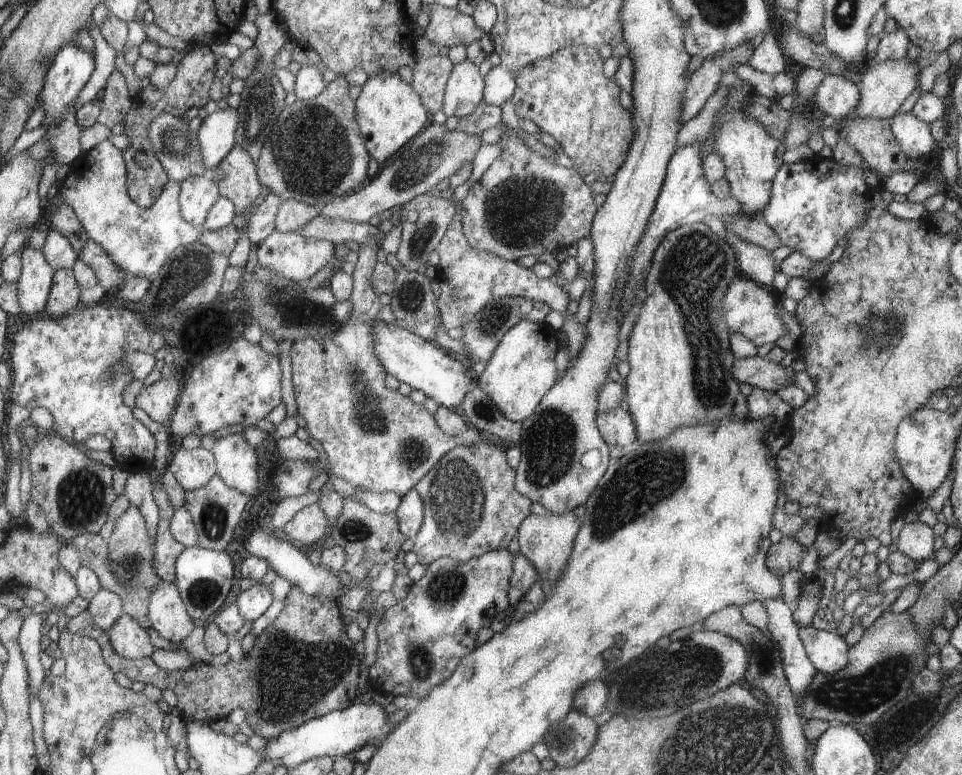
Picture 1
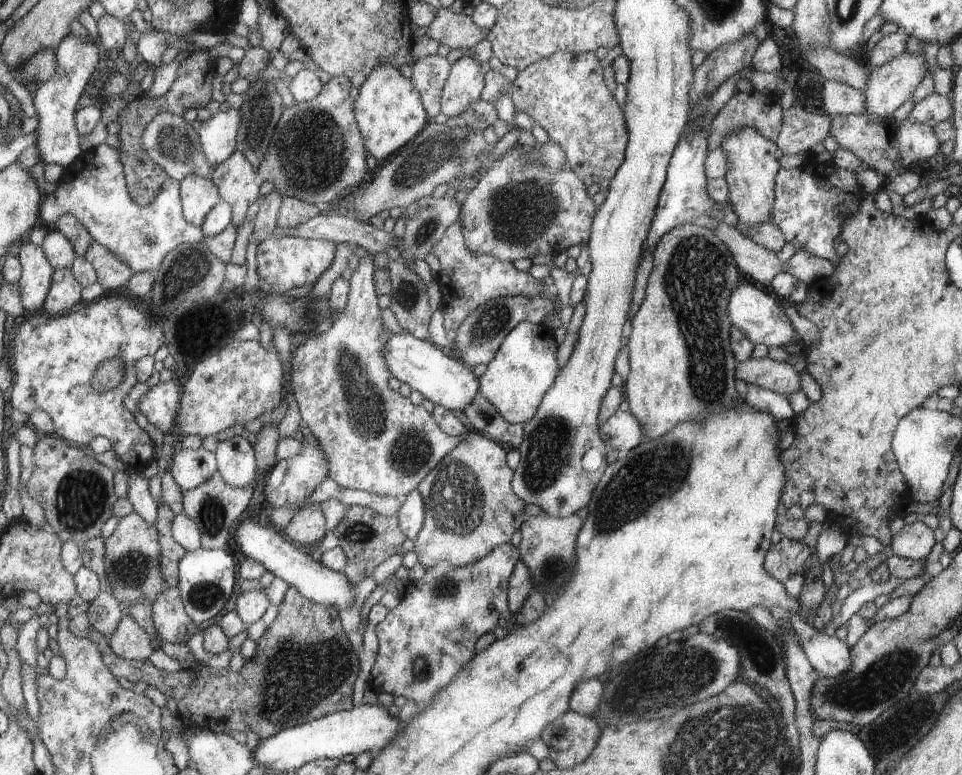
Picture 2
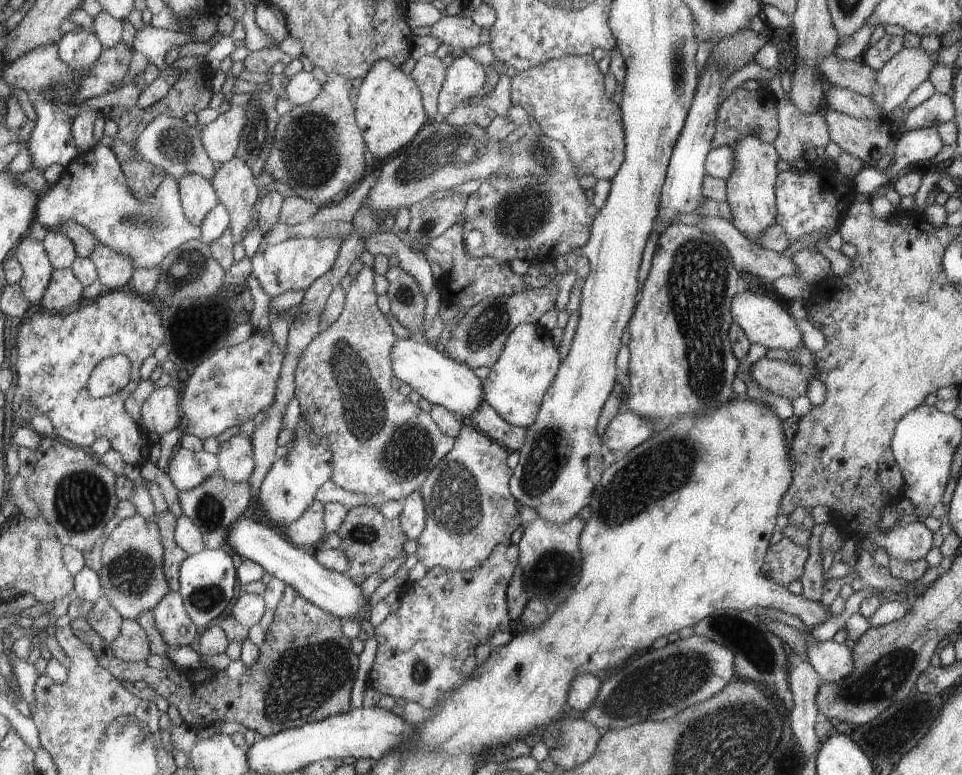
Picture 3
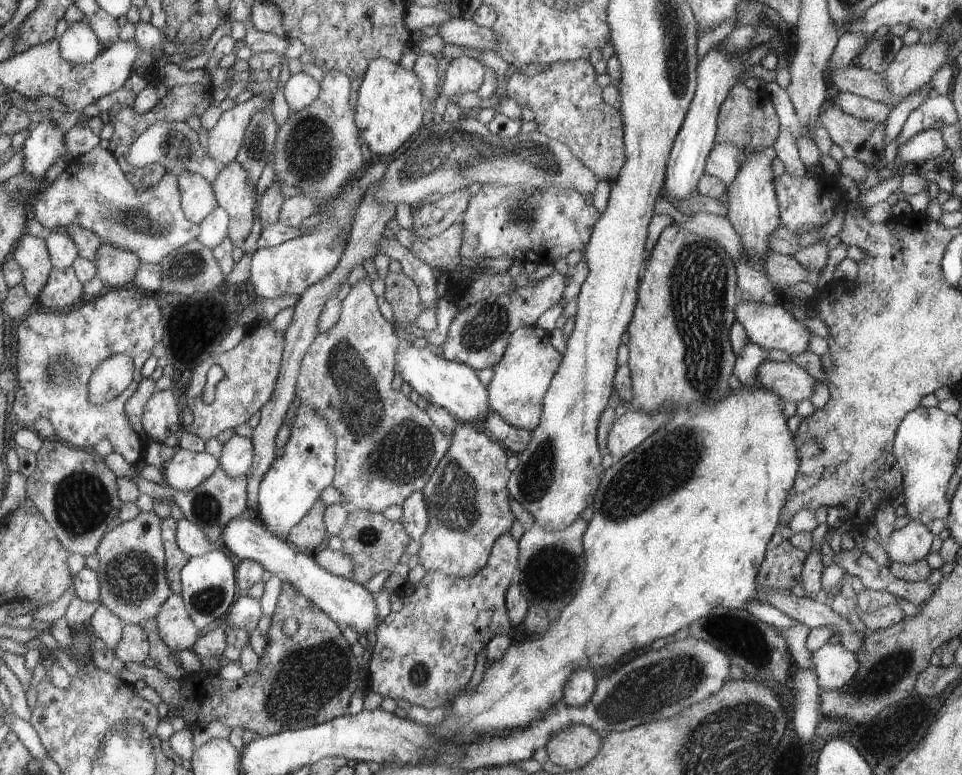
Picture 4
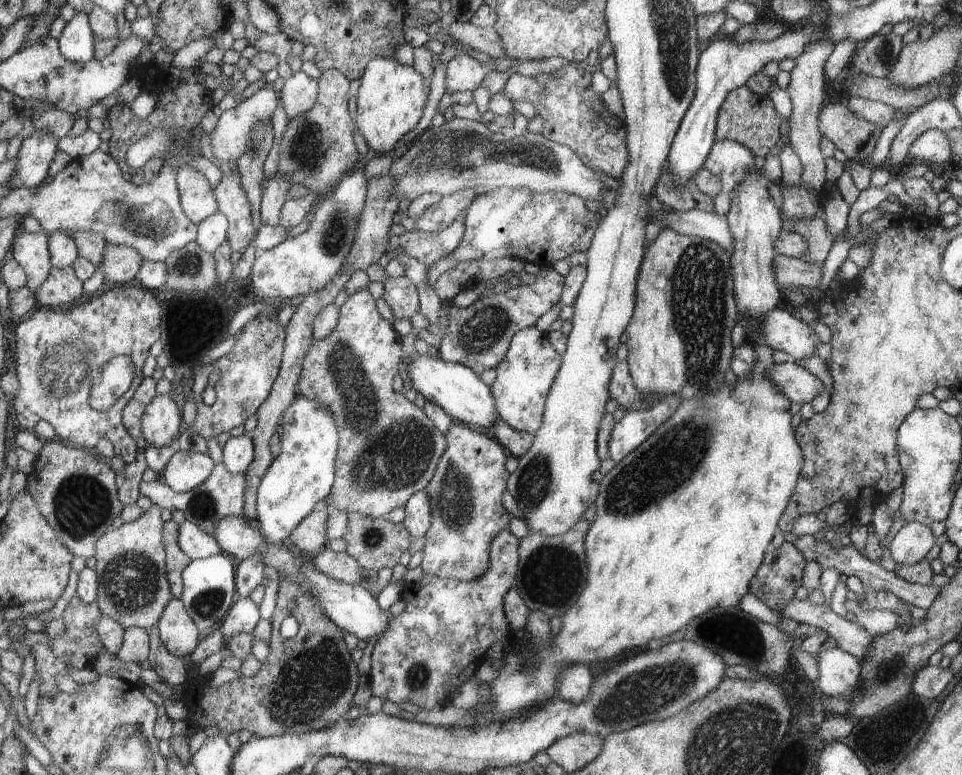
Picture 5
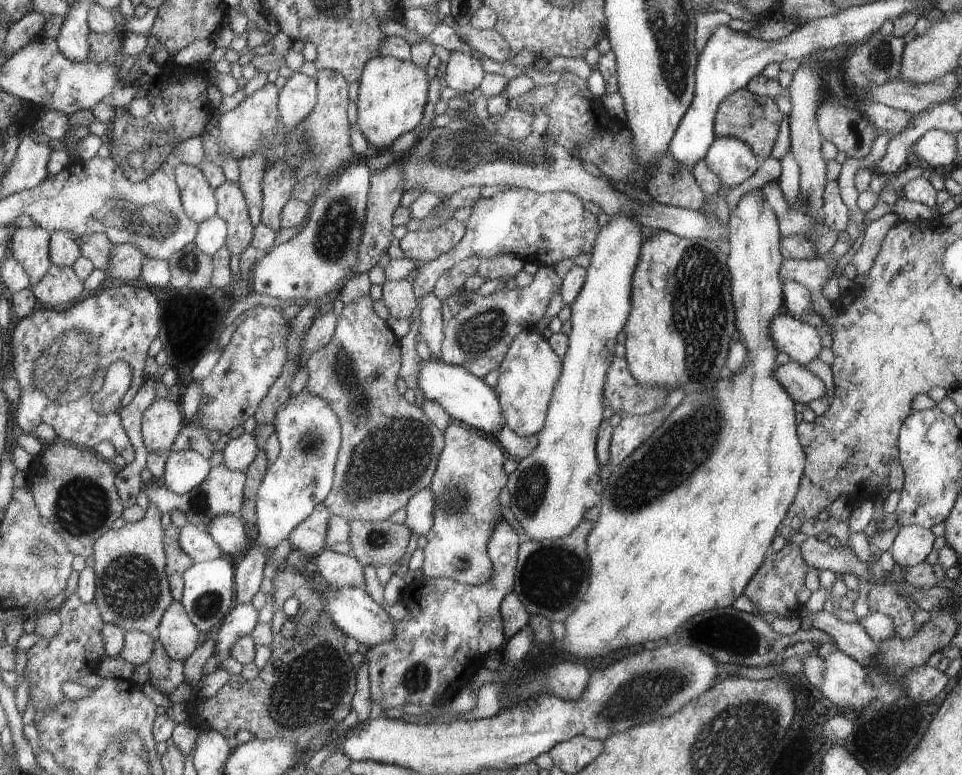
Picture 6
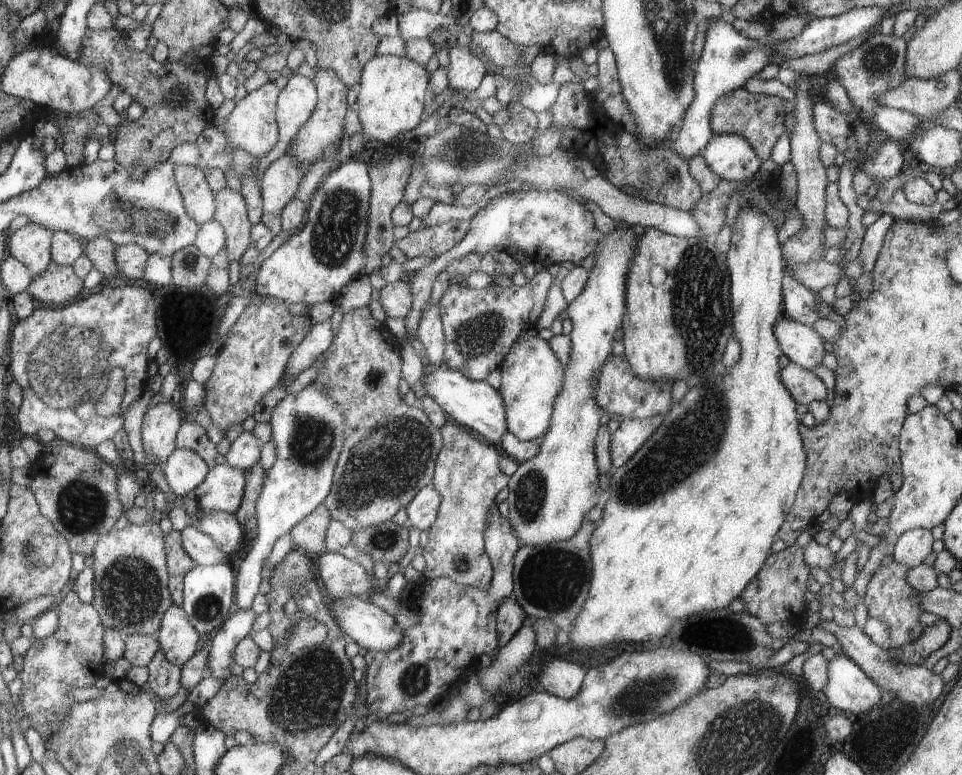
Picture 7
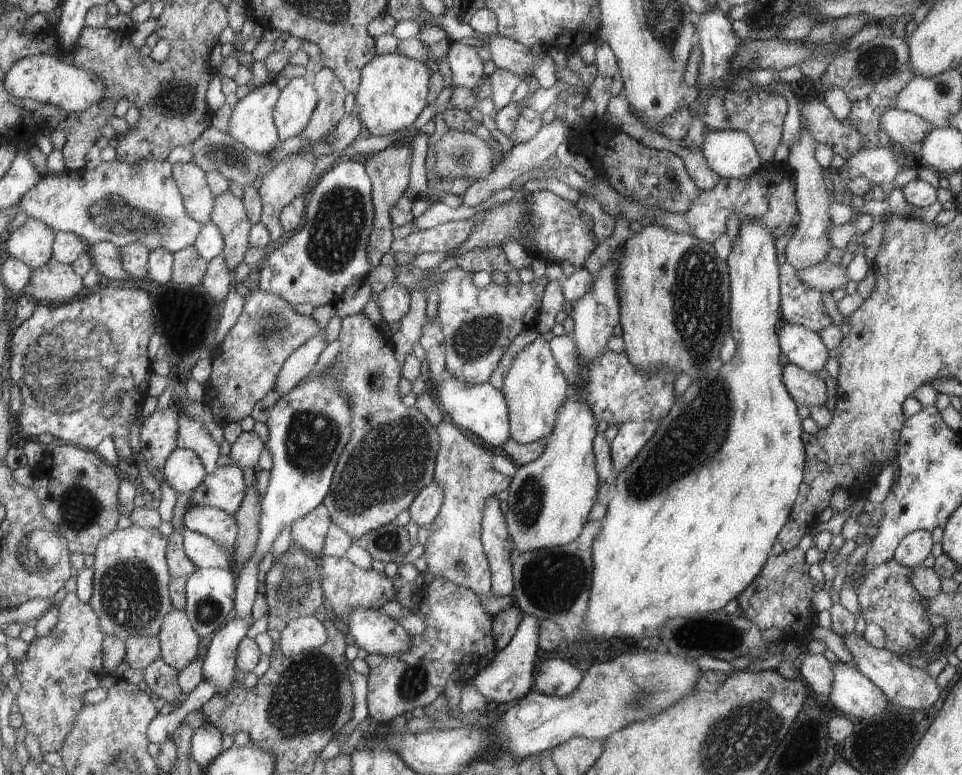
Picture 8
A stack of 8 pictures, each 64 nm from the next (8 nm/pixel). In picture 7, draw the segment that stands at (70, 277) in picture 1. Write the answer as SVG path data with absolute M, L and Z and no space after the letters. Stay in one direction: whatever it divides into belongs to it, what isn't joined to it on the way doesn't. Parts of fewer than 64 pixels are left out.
M50 264L48 270L35 276L26 288L34 300L52 306L67 305L82 290L82 278L72 265Z

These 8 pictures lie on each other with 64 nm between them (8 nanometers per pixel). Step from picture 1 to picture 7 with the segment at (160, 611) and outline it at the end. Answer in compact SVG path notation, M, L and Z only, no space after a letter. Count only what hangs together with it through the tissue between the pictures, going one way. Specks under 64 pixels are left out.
M173 605L165 612L155 637L172 664L182 667L197 654L200 636L181 606Z

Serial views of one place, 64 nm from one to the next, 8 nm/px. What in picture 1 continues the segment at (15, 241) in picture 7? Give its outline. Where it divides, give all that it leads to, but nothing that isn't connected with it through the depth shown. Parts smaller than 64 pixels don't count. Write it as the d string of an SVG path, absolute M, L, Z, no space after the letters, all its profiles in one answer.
M24 246L20 252L21 275L17 280L17 297L20 301L22 319L29 319L45 310L56 270L45 259L40 249Z

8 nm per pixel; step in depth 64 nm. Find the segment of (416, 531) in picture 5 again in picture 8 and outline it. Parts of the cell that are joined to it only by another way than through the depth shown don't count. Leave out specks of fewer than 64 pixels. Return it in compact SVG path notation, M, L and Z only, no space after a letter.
M434 480L422 488L417 498L413 500L412 506L407 508L412 522L419 527L430 526L442 506L445 497L443 490L444 487Z

